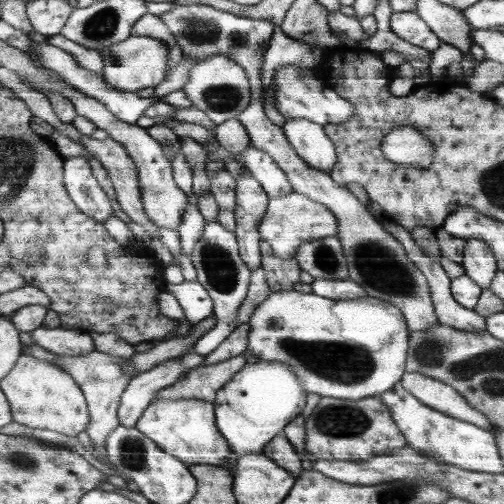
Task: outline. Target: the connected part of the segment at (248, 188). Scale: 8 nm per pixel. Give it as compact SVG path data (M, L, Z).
M244 166L243 171L235 178L236 228L233 232L237 239L239 254L251 272L261 268L261 245L259 224L267 211L269 196L252 173Z

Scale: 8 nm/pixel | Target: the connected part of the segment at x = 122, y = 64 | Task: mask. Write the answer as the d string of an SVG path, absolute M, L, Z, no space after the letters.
M133 34L130 39L114 45L112 48L106 47L106 49L100 51L104 56L104 72L102 75L114 88L126 92L141 90L151 93L155 87L167 80L171 50L161 39Z

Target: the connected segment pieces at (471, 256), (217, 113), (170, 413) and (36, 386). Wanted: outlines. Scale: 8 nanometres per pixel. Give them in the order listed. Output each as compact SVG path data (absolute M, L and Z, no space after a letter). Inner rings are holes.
M478 238L466 239L462 265L466 275L472 278L482 290L492 286L492 280L496 278L496 272L498 272L497 260L491 248L488 248L486 241Z
M217 54L192 67L190 82L183 88L194 108L208 113L221 125L242 114L251 104L251 85L247 71L227 54Z
M166 400L151 404L137 427L174 456L190 465L222 465L235 459L232 445L220 430L215 402L200 400Z
M23 354L16 368L1 385L11 400L16 422L70 436L78 436L89 429L92 415L87 396L74 376L58 365Z

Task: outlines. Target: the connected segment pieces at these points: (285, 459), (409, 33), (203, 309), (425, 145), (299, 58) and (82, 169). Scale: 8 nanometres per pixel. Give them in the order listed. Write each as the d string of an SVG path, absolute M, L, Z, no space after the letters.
M283 432L271 438L270 442L262 448L261 453L271 458L278 466L291 472L295 480L298 480L299 474L307 469L307 467L300 464L301 458Z
M416 11L392 13L389 25L398 38L410 42L414 47L432 52L438 50L443 44L440 38L431 31L427 21Z
M199 280L178 285L168 284L167 290L177 296L182 308L186 310L186 321L200 324L215 316L215 301Z
M413 126L392 130L382 144L384 156L401 165L412 165L426 170L434 162L433 144Z
M276 25L270 44L265 50L263 63L260 68L262 91L271 85L275 68L280 65L294 65L312 67L323 63L325 49L312 48L304 42L293 41L283 33L282 27Z
M86 156L66 158L66 161L65 183L71 197L84 212L105 224L105 220L114 216L114 206L94 174L92 163Z

